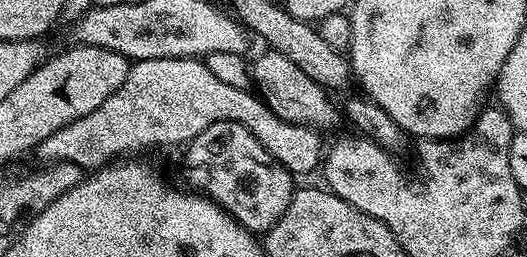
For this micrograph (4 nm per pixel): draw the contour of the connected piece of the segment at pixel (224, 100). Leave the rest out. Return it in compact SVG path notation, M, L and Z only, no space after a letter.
M155 58L130 63L123 86L91 114L83 114L75 122L55 130L51 138L43 138L35 149L41 162L74 163L83 170L96 170L130 154L141 154L148 148L165 148L168 144L188 145L211 122L239 122L263 142L263 150L271 154L294 177L322 167L322 133L308 124L292 124L279 118L265 101L252 91L236 88L220 78L197 58Z

